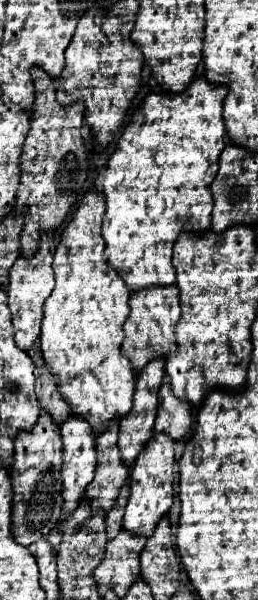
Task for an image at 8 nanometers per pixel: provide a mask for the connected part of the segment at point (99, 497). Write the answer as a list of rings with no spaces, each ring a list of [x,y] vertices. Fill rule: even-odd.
[[[114,419],[110,427],[96,439],[98,447],[96,475],[90,487],[86,489],[86,499],[90,501],[92,513],[96,511],[108,513],[120,495],[120,487],[128,479],[128,469],[120,459],[116,441],[118,441],[118,421]]]

